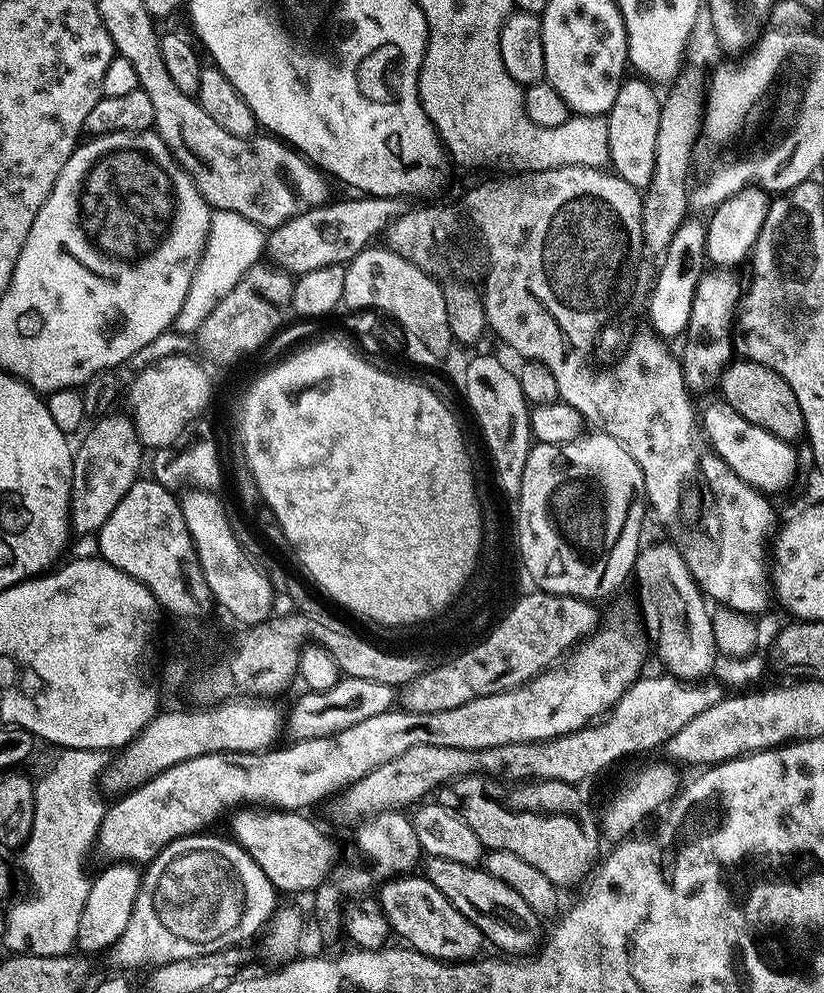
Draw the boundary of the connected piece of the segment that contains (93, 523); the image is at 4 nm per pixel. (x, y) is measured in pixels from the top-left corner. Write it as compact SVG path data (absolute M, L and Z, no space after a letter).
M108 414L92 429L87 429L88 437L75 449L72 461L72 510L71 525L80 532L99 533L100 527L114 514L114 506L122 502L126 490L136 483L140 472L140 459L145 449L136 432L136 421L131 415Z

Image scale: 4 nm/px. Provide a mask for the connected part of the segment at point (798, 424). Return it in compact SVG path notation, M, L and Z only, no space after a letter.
M743 363L736 369L733 367L723 377L723 401L728 403L739 416L746 418L746 422L750 422L754 426L762 426L762 430L766 430L778 438L796 442L799 436L803 437L806 432L804 415L802 406L798 406L798 398L794 398L794 390L790 390L790 386L773 368L767 368L764 364Z

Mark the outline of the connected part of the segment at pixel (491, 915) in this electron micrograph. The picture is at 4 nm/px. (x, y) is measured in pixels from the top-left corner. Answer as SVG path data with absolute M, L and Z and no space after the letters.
M437 856L431 857L427 862L429 863L427 879L431 880L434 886L438 886L442 894L446 894L448 901L463 916L470 918L470 922L478 926L478 930L491 947L493 944L494 947L501 948L504 951L501 953L504 954L513 952L511 955L516 958L527 957L541 947L541 917L537 916L517 890L512 889L506 882L500 881L498 877L492 876L480 866L458 864Z

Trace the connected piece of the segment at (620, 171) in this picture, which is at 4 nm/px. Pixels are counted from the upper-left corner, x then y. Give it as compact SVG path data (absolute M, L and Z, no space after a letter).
M644 78L625 79L618 90L618 98L614 98L614 106L606 117L608 122L608 141L610 142L610 162L615 175L625 180L630 186L641 190L651 189L656 179L656 151L658 150L658 126L660 125L661 97L656 97L656 92L651 83Z

